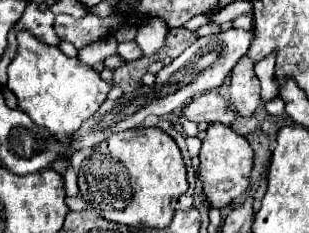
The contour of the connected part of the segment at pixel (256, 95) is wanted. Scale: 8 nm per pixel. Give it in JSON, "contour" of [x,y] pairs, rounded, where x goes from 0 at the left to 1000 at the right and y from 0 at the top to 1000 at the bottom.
{"contour":[[[803,240],[783,249],[783,266],[770,266],[770,283],[751,300],[744,438],[777,498],[816,498],[848,446],[841,343],[822,318],[822,275]]]}

